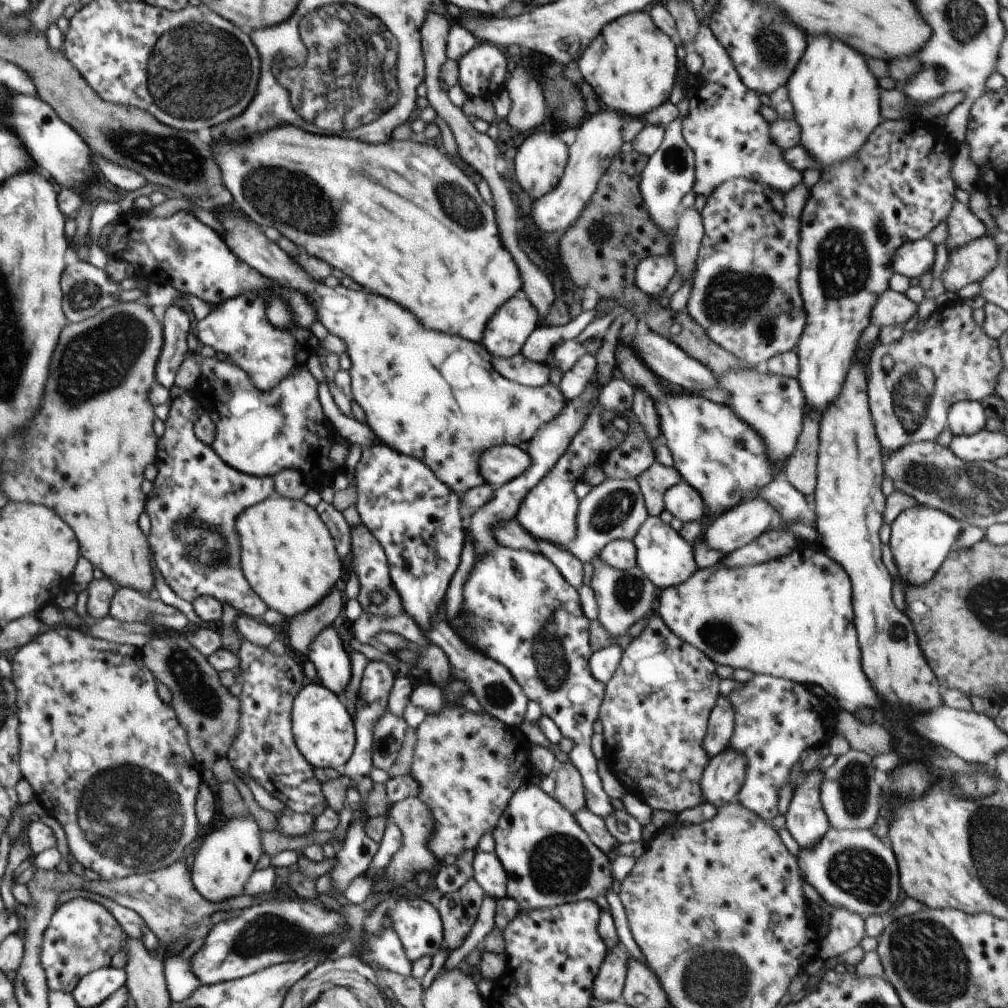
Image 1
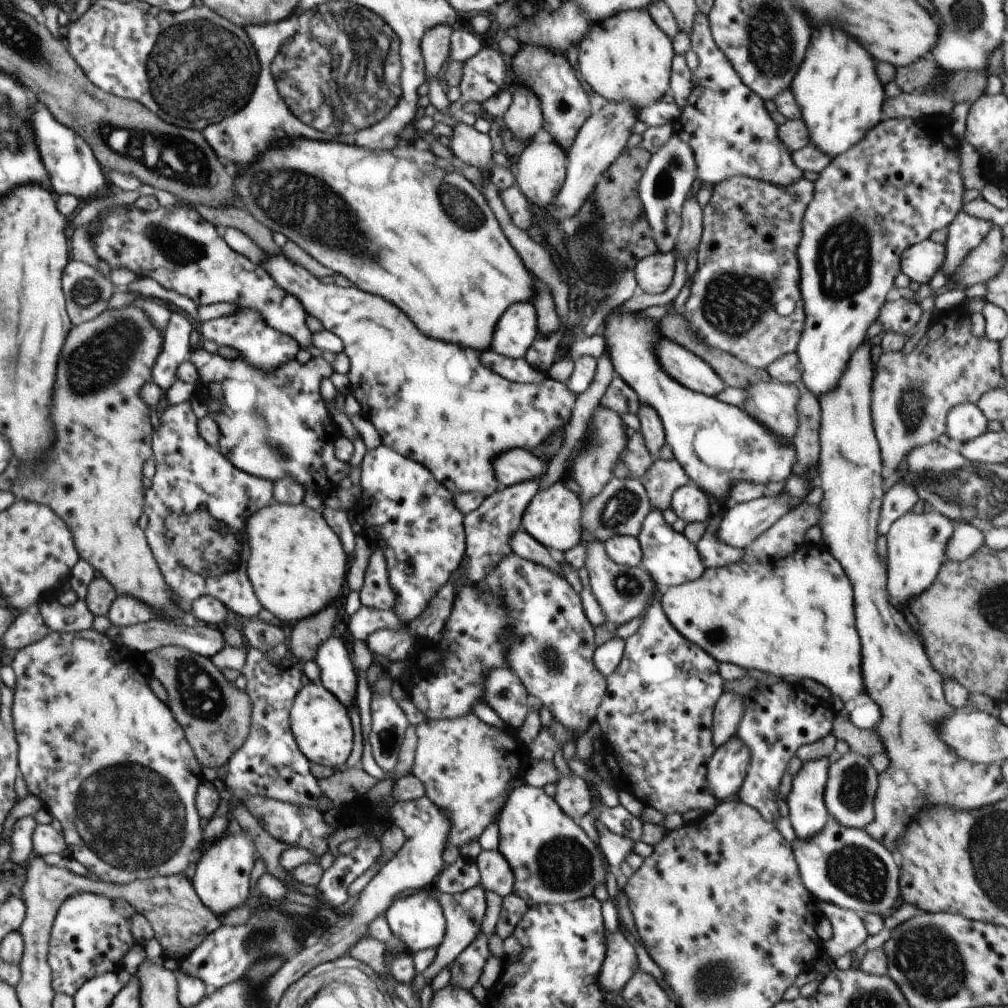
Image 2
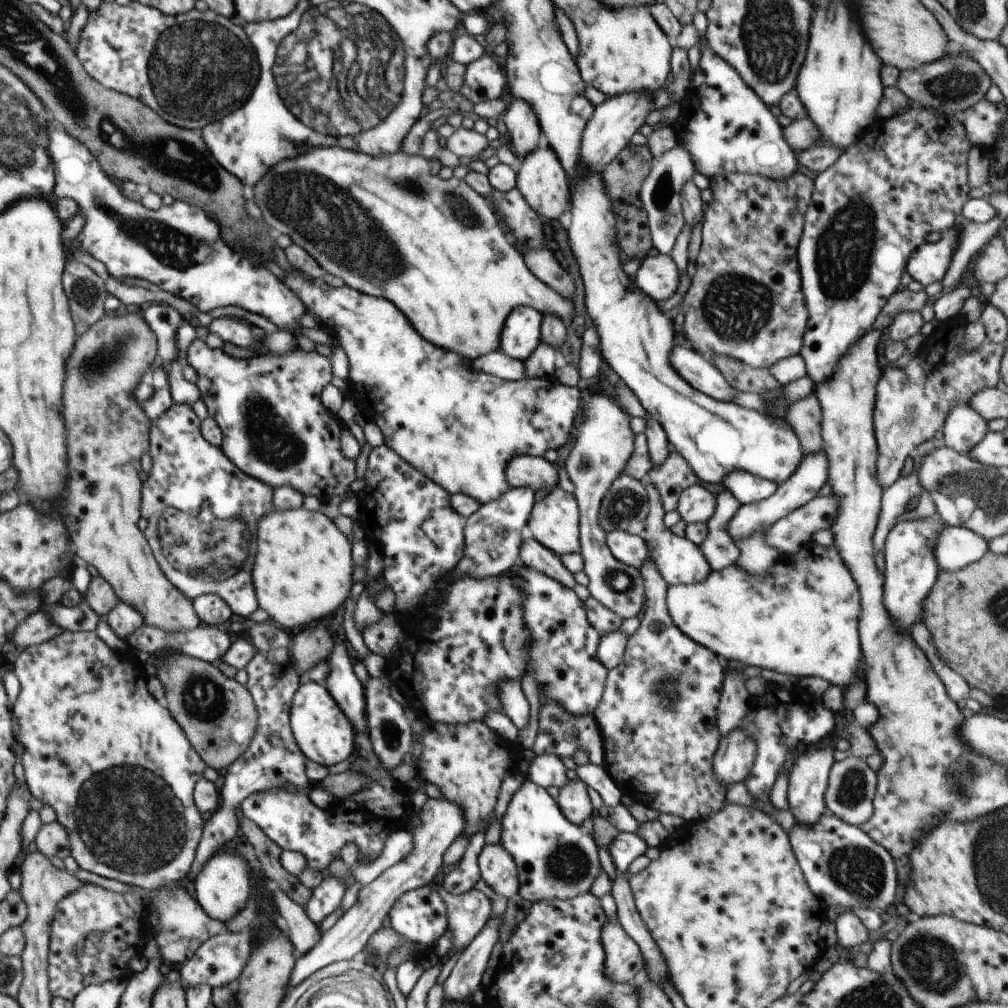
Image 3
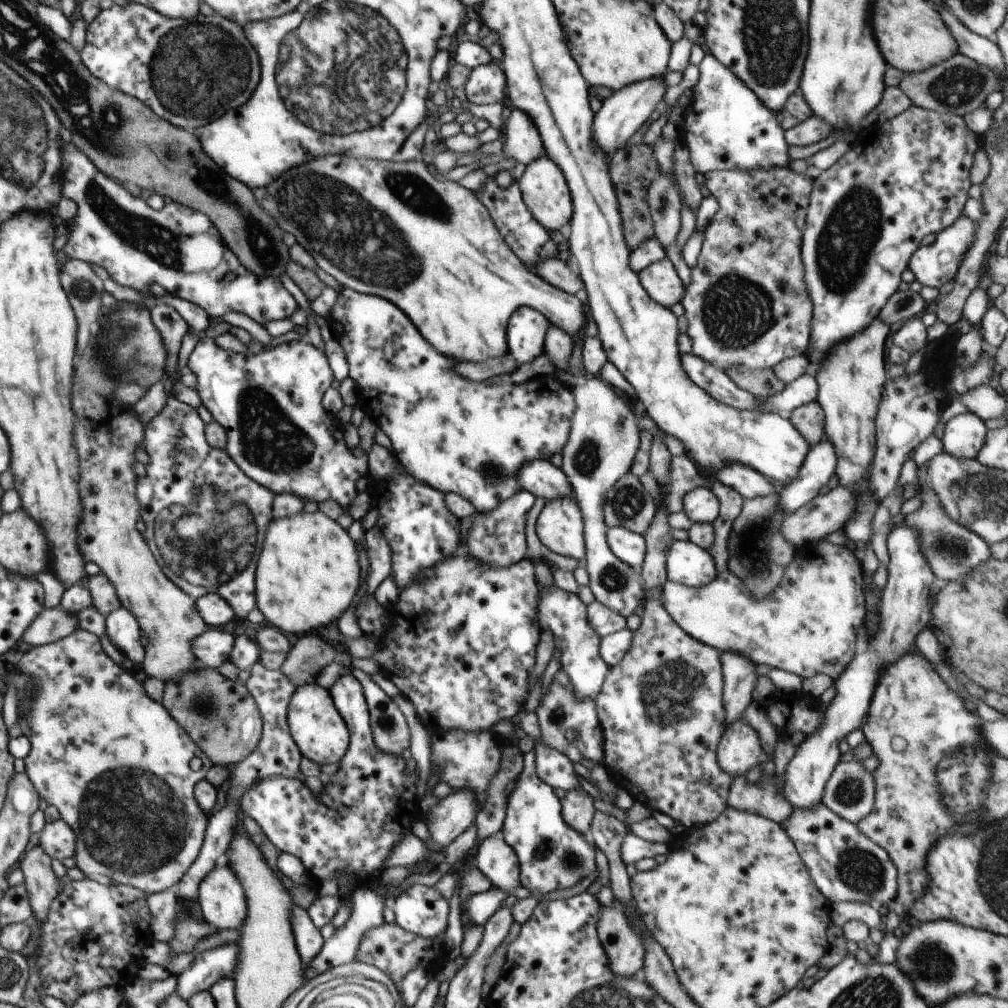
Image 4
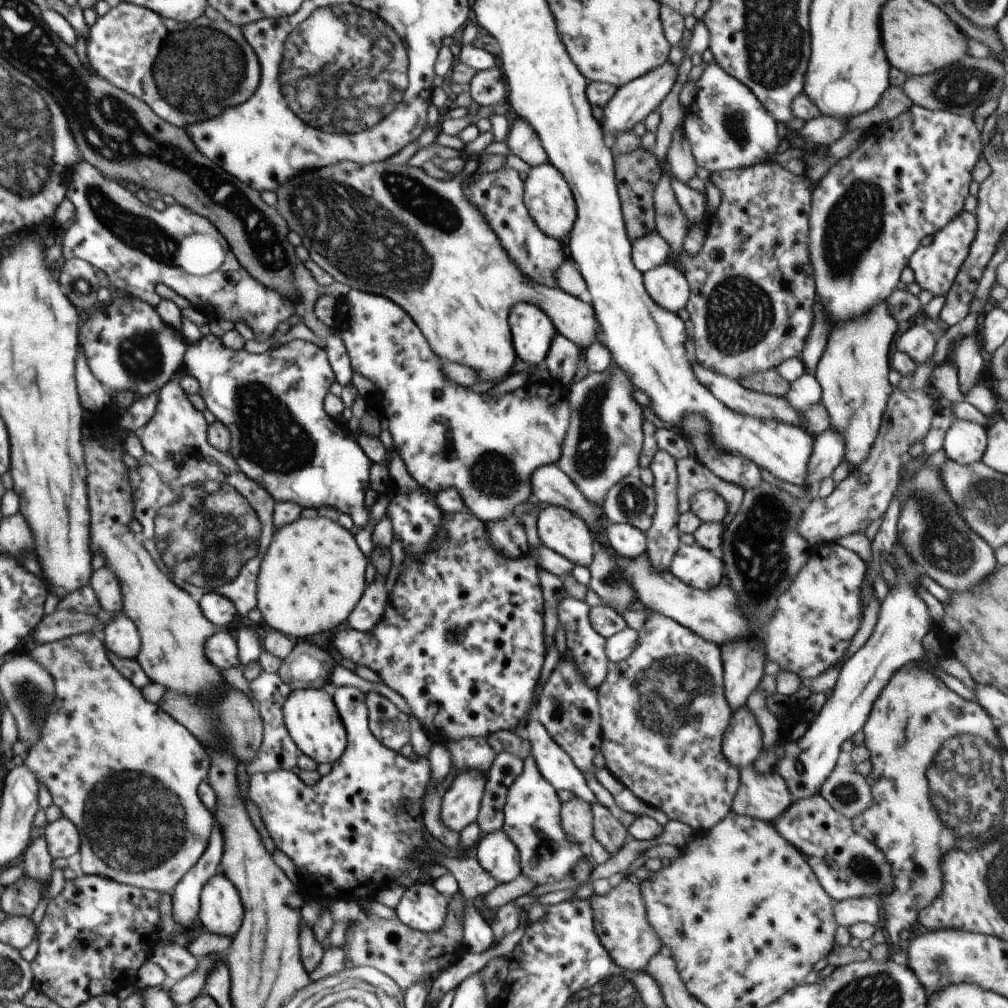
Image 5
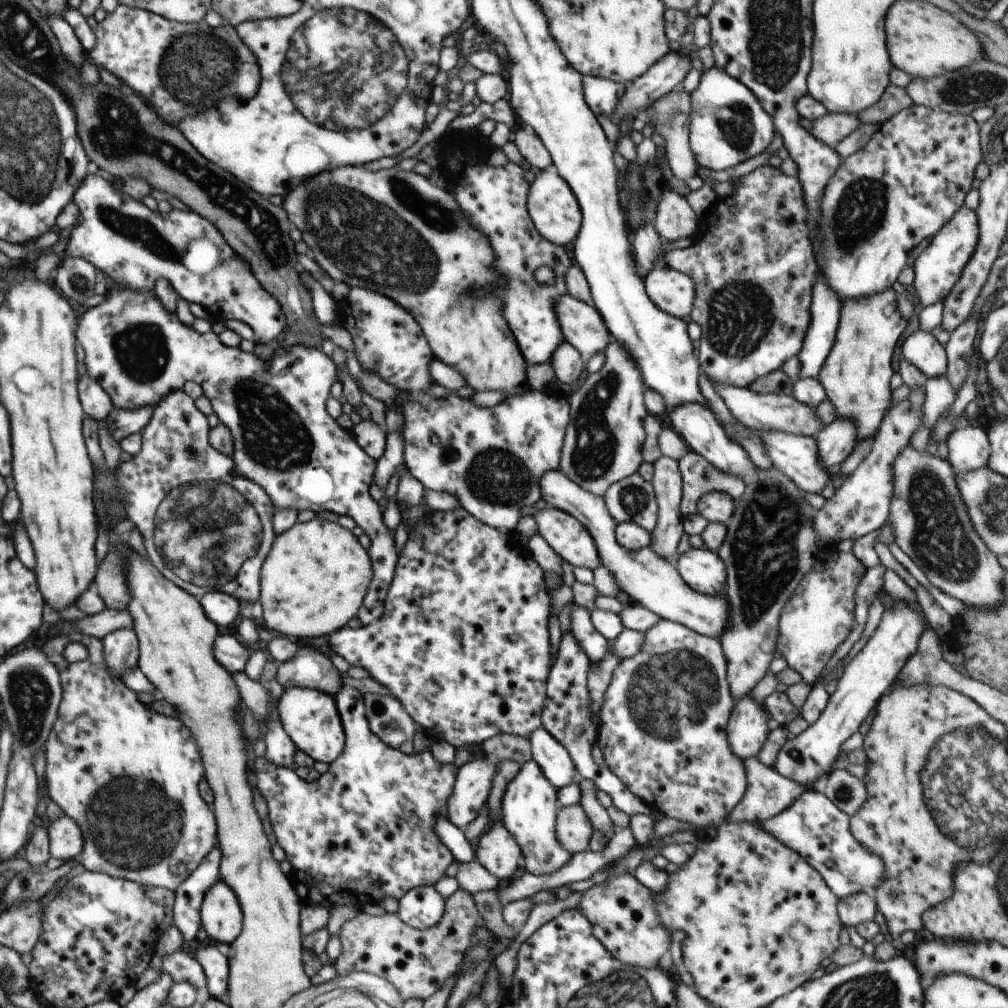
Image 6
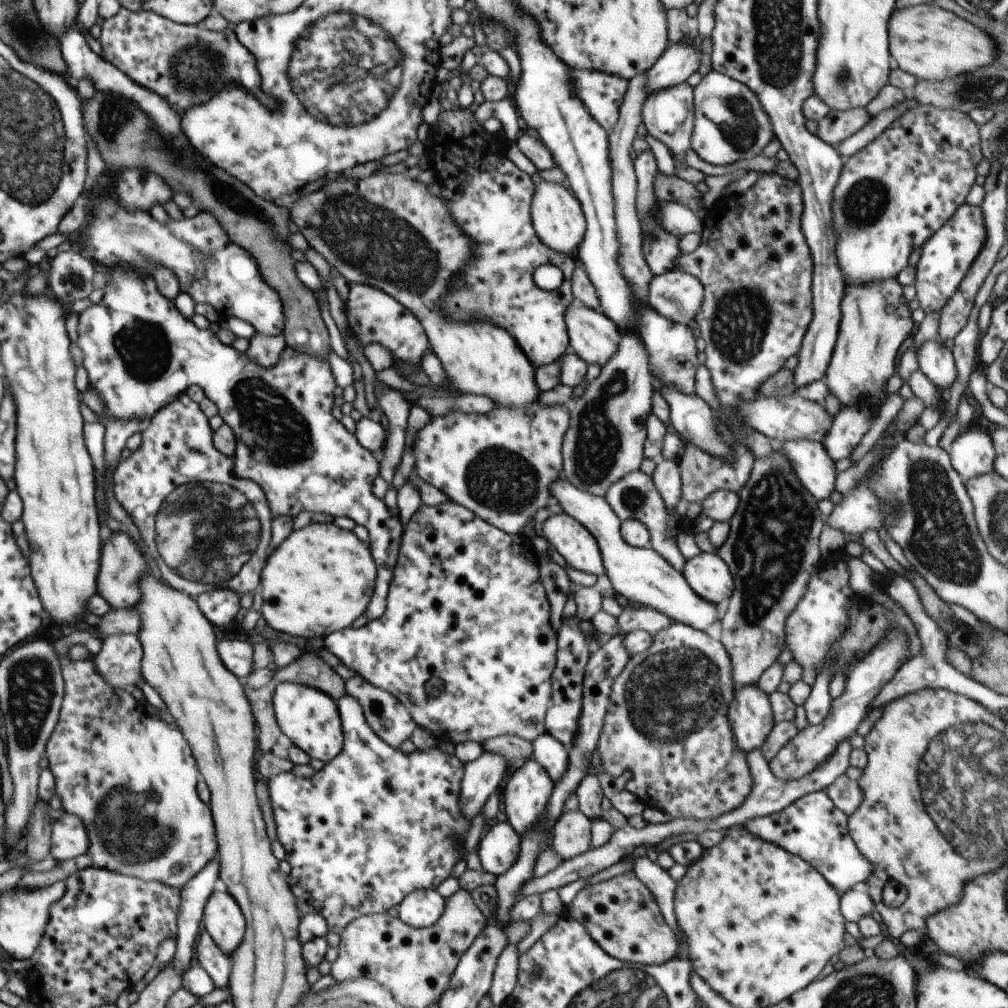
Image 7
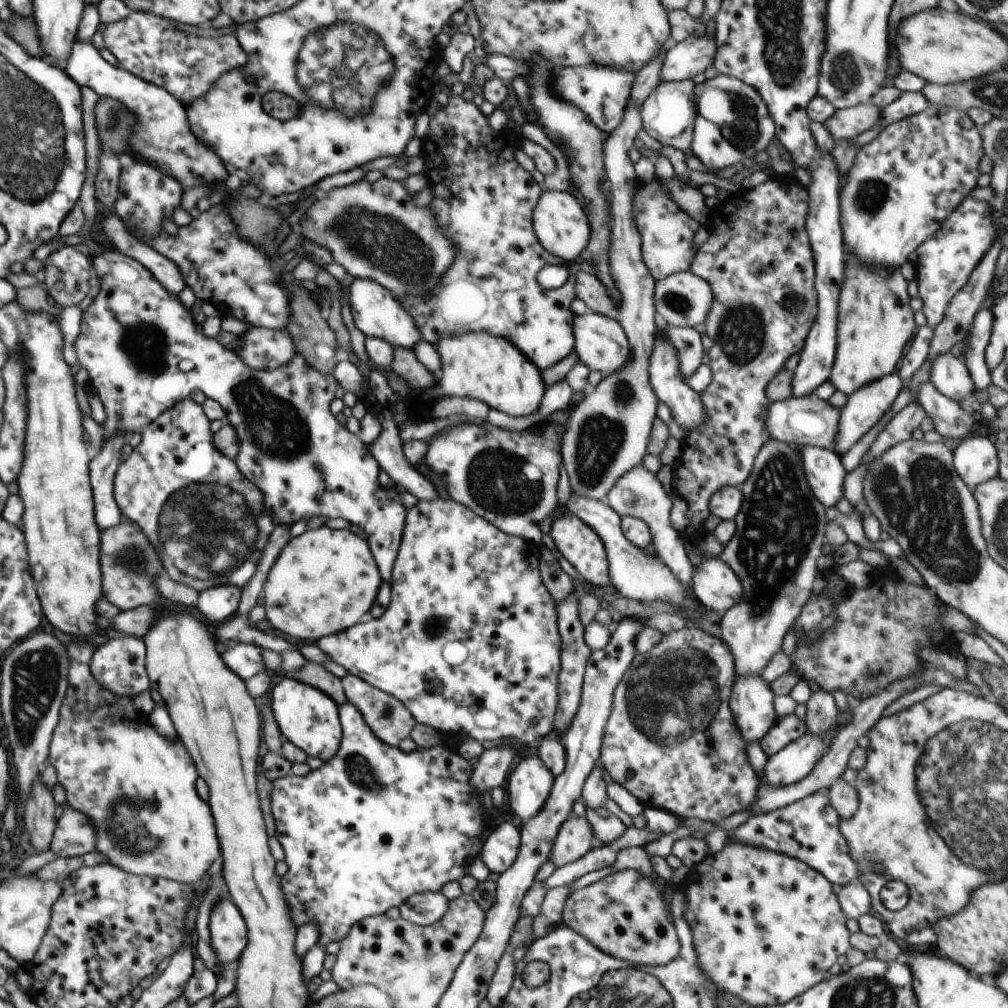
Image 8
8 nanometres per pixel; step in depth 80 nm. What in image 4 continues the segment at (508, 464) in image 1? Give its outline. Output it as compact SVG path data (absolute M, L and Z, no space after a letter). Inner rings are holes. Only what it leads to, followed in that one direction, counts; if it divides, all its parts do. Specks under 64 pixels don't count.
M534 460L522 464L522 468L518 468L516 482L534 497L542 497L546 501L574 497L566 474L548 460Z

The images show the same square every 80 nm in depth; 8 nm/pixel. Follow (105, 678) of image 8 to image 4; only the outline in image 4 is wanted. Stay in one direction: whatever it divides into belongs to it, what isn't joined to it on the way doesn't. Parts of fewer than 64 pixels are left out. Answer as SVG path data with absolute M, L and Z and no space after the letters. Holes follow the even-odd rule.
M126 608L114 610L106 618L106 632L110 642L135 665L141 665L146 656L141 644L141 629L138 620Z

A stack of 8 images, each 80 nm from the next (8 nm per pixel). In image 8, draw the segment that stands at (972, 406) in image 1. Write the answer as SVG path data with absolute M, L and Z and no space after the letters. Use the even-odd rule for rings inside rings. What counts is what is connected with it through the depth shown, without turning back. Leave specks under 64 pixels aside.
M971 435L952 452L952 464L970 491L978 484L999 477L997 449L992 438Z

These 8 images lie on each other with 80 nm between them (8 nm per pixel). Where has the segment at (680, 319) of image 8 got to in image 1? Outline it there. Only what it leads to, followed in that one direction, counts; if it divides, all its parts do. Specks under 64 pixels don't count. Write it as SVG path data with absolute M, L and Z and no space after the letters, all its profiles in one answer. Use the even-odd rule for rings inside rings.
M673 255L646 257L637 264L635 285L649 297L661 295L676 271Z

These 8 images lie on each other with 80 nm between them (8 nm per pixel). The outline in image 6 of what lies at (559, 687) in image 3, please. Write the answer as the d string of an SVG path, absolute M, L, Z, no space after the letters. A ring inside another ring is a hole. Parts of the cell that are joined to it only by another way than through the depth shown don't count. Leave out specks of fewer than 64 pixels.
M573 604L570 615L570 632L578 642L578 648L588 656L590 668L598 666L608 652L609 641L596 631L591 622L591 612L588 608Z

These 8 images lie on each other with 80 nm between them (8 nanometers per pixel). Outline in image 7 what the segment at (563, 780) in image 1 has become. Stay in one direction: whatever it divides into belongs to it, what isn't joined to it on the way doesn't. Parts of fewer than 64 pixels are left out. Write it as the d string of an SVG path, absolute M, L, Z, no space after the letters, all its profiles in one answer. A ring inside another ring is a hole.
M564 810L552 826L550 842L554 852L564 860L591 849L591 820L580 810Z

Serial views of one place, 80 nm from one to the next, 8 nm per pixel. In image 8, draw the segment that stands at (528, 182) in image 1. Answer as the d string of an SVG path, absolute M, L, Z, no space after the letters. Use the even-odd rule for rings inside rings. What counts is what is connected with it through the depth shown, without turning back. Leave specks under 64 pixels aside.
M542 190L533 211L533 228L542 247L559 260L577 265L590 240L590 226L583 205L568 192Z

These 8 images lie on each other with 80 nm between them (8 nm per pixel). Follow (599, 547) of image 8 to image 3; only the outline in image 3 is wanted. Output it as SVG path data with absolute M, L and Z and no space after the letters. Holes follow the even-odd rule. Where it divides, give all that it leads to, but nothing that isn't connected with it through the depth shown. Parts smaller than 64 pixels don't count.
M556 486L548 492L541 502L536 503L531 510L529 521L534 539L555 555L574 554L581 552L579 541L579 506L576 497Z

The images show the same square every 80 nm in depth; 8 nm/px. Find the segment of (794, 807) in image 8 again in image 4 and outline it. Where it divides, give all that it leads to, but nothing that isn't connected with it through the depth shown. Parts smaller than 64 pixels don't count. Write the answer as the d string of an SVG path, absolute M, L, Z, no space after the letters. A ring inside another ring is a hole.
M823 803L814 810L793 810L792 816L781 825L800 854L810 880L829 905L836 902L864 902L883 911L897 896L897 869L886 850L862 834L856 824L837 816Z

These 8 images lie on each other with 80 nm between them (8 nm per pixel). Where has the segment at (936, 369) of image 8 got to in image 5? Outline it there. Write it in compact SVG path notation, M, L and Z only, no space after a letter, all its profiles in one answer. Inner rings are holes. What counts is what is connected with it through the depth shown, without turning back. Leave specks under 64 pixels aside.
M914 325L896 339L896 347L900 352L908 354L916 365L924 364L932 358L936 350L936 340L933 334L923 325Z

